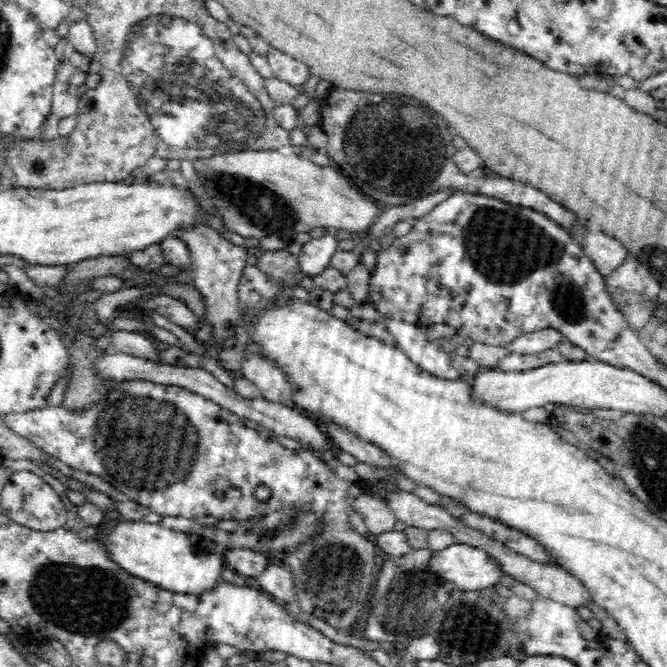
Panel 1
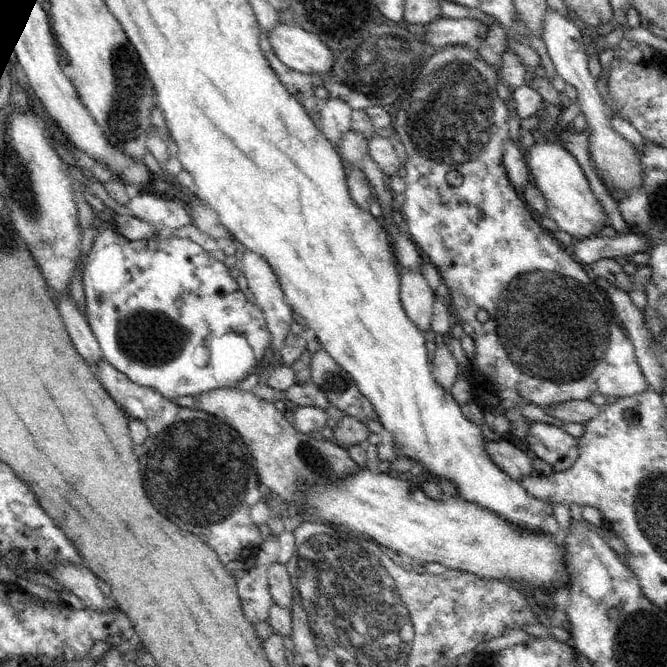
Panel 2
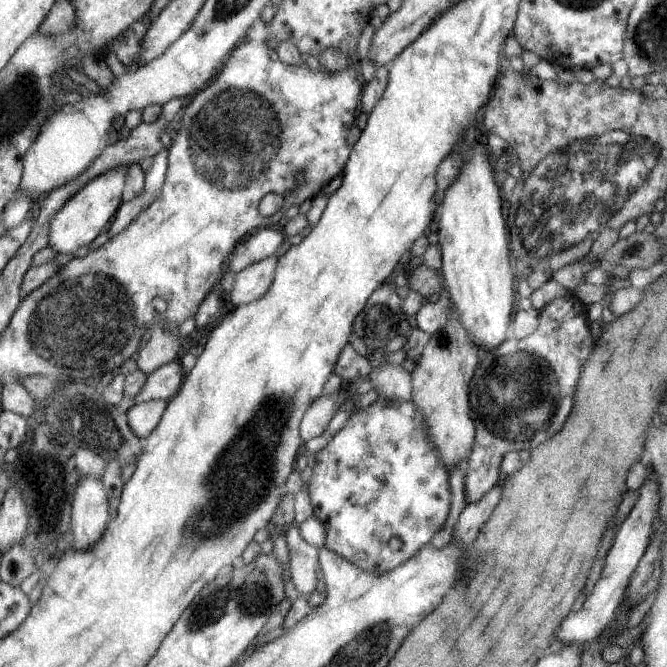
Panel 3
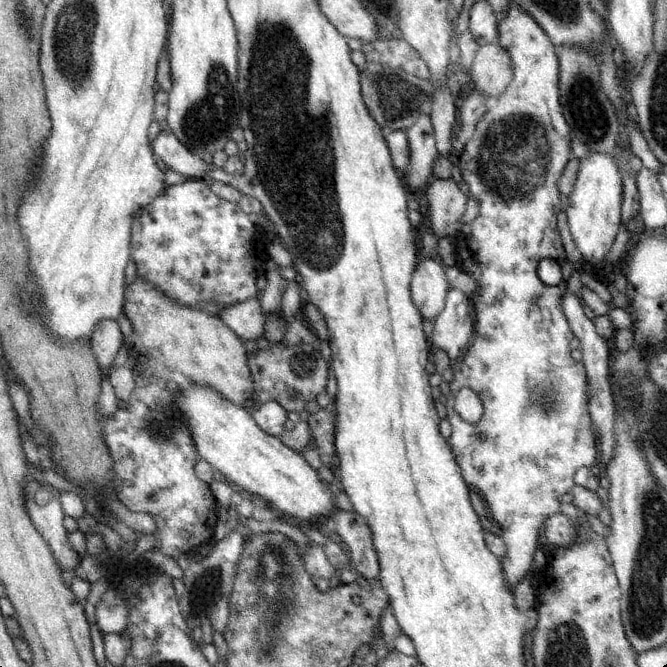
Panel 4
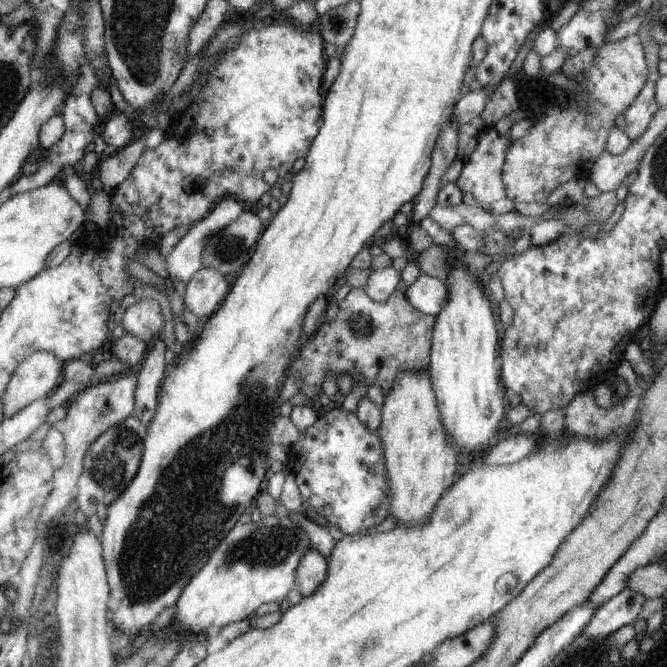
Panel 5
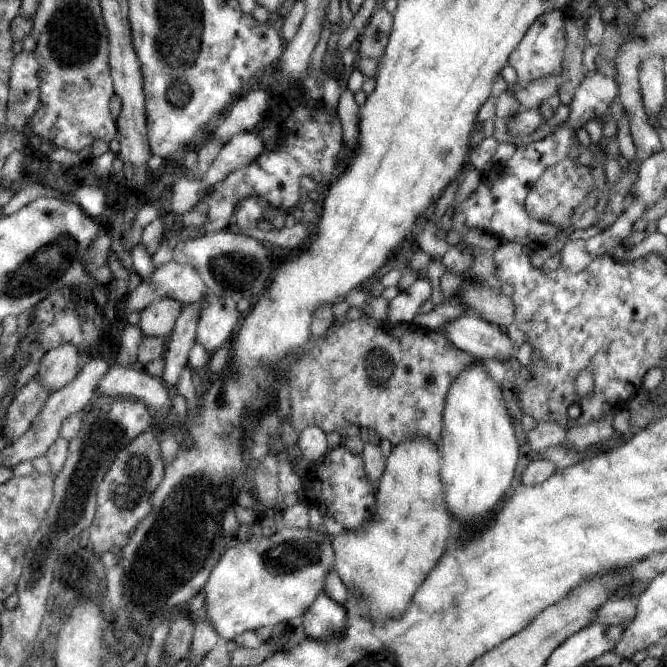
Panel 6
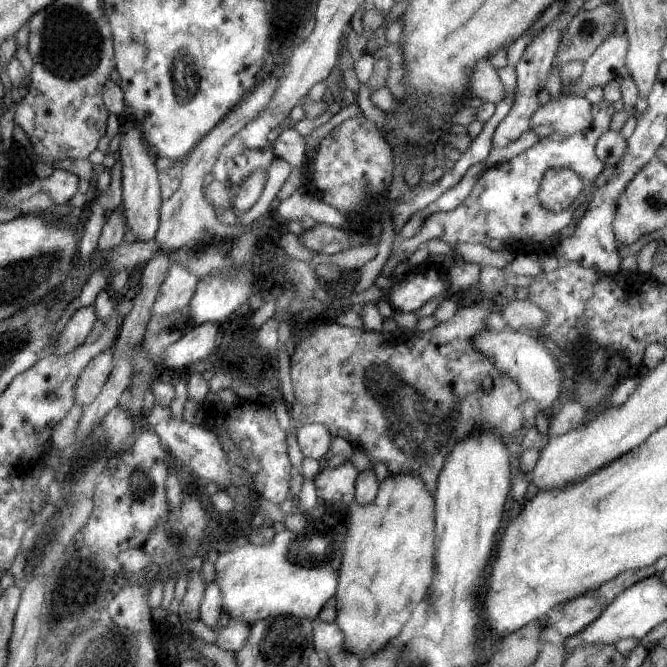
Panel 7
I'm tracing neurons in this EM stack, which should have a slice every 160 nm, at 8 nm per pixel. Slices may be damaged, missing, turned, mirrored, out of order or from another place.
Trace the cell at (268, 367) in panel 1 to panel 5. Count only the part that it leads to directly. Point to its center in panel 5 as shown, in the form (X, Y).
(207, 291)

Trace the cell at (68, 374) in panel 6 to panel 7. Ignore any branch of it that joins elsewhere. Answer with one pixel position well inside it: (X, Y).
(77, 332)

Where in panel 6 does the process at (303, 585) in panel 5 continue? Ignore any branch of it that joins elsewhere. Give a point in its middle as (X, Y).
(325, 618)

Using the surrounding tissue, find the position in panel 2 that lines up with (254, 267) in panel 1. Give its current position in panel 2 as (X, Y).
(374, 429)

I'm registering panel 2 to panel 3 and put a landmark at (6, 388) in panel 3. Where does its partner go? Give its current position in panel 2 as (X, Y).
(424, 14)

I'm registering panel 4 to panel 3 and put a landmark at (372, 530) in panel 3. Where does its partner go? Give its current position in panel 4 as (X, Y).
(164, 227)

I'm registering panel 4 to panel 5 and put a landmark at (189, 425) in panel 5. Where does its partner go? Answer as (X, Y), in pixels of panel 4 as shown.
(345, 163)

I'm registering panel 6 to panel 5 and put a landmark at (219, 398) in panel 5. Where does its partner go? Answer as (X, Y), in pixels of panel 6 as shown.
(232, 417)

